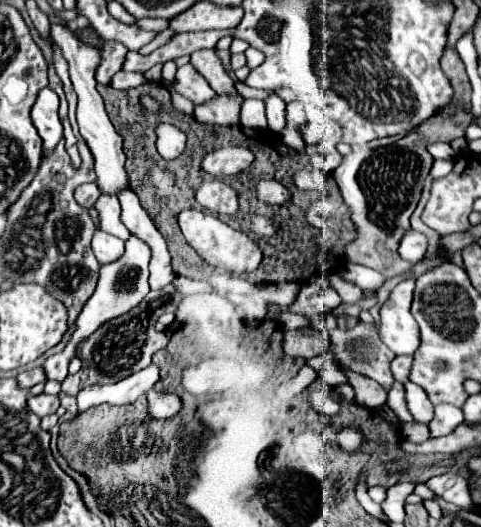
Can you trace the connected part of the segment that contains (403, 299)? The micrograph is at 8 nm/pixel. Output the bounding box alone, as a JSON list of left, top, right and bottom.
[378,277,418,355]

